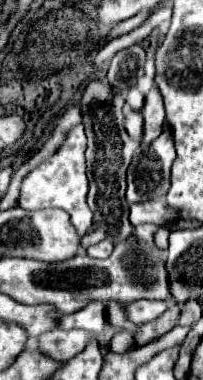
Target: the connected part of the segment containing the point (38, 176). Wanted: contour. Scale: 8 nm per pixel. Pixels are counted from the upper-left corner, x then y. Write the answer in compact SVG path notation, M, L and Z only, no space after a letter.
M75 125L67 137L63 139L61 147L43 159L39 167L35 167L21 183L21 193L19 193L19 207L23 209L43 209L43 207L59 207L69 213L73 227L77 229L79 237L87 235L91 225L93 225L93 213L87 207L87 175L85 175L85 131L83 125Z

